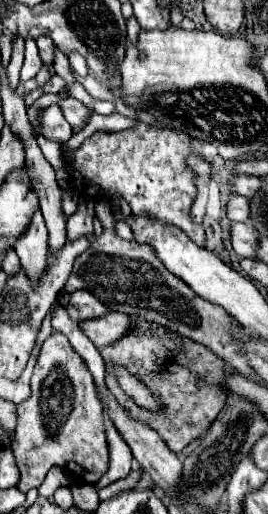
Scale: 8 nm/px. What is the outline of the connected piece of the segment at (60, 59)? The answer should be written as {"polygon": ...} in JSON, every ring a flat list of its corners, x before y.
{"polygon":[[55,49,55,53,57,53,57,57,55,57,55,63,53,63,53,67,55,67,55,73,57,73,59,77,63,77,67,85,73,85,77,79,75,79,75,75,73,75,73,69,71,69,71,65,69,65,69,59,67,59,67,55,63,55,59,49]]}

